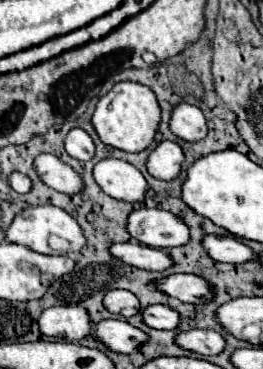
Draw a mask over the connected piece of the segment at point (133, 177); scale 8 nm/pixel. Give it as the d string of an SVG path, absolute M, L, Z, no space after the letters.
M106 158L94 166L98 186L112 198L124 202L144 202L148 182L142 172L126 160Z

